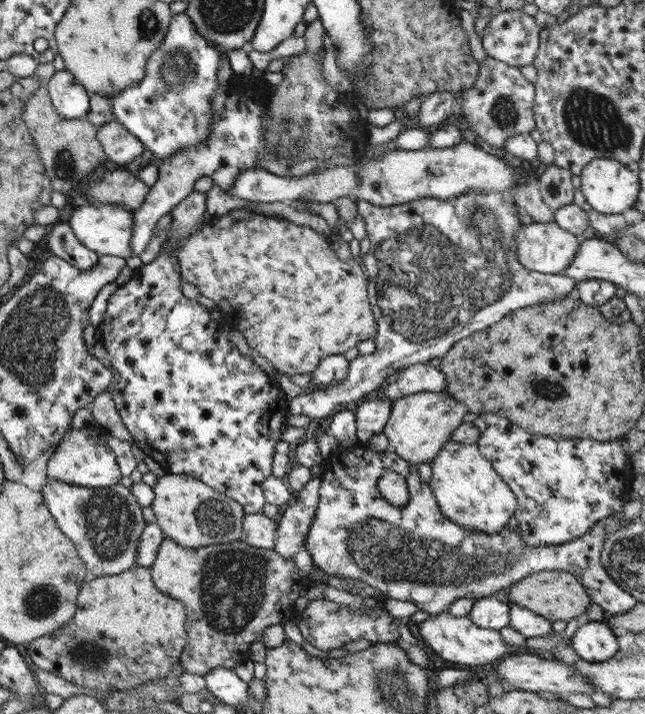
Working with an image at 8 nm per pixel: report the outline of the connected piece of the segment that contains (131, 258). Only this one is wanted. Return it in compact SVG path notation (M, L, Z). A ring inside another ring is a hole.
M82 205L77 206L67 225L73 230L74 238L90 252L98 256L119 256L124 258L125 264L132 272L136 272L141 266L138 256L134 256L128 248L132 227L132 214L130 211L116 205Z

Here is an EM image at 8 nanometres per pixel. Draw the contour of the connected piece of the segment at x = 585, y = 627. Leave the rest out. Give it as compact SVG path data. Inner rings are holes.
M582 620L569 640L575 654L587 662L601 662L617 651L616 633L602 621Z

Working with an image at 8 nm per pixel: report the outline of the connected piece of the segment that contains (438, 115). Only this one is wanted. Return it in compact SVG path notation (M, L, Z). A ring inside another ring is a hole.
M432 92L422 99L417 110L417 124L429 128L450 119L454 109L454 94L450 92Z

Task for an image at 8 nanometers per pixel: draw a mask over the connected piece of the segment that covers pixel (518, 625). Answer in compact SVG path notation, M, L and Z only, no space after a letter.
M505 600L505 603L509 608L510 627L523 634L525 638L539 638L539 636L547 636L553 631L551 623L546 618L537 616L509 600Z

